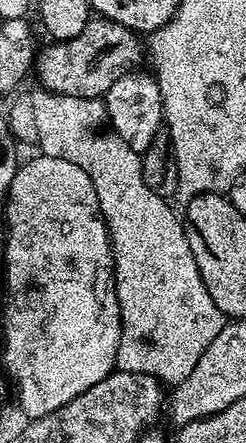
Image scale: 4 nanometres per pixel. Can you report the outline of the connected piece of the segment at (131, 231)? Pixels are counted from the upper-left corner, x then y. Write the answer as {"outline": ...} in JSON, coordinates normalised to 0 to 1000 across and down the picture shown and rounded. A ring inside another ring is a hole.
{"outline":[[[419,226],[402,237],[260,237],[260,228],[244,228],[244,246],[228,246],[228,255],[163,255],[163,264],[142,269],[163,282],[146,316],[159,343],[183,354],[268,359],[366,395],[366,413],[382,413],[382,431],[398,440],[407,481],[439,506],[488,686],[472,833],[492,842],[610,847],[683,874],[736,869],[756,847],[789,837],[805,810],[821,810],[821,792],[870,774],[886,747],[902,747],[919,729],[911,707],[870,693],[870,675],[854,675],[854,657],[837,657],[837,639],[821,639],[736,483],[711,481],[671,447],[626,440],[626,431],[593,422],[593,404],[577,404],[573,348],[545,343],[476,300],[455,298]]]}

